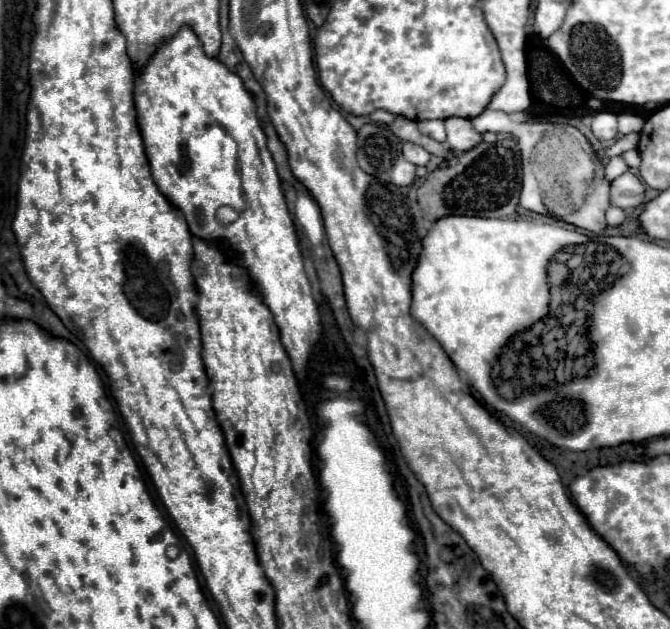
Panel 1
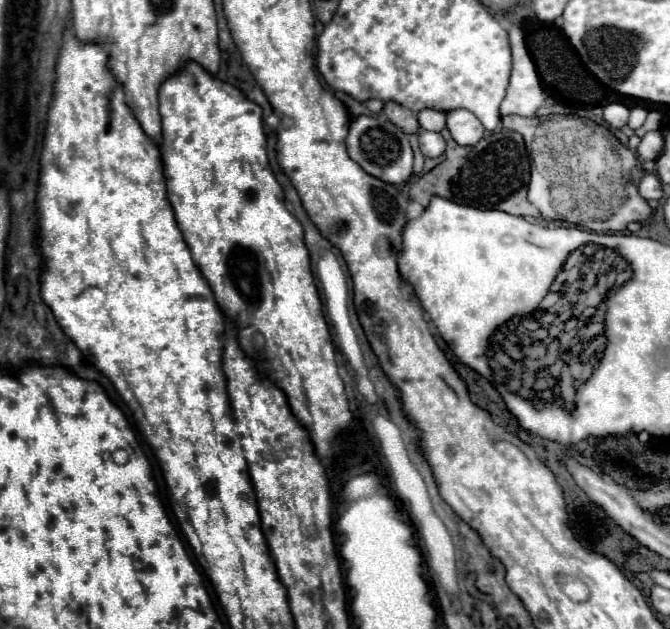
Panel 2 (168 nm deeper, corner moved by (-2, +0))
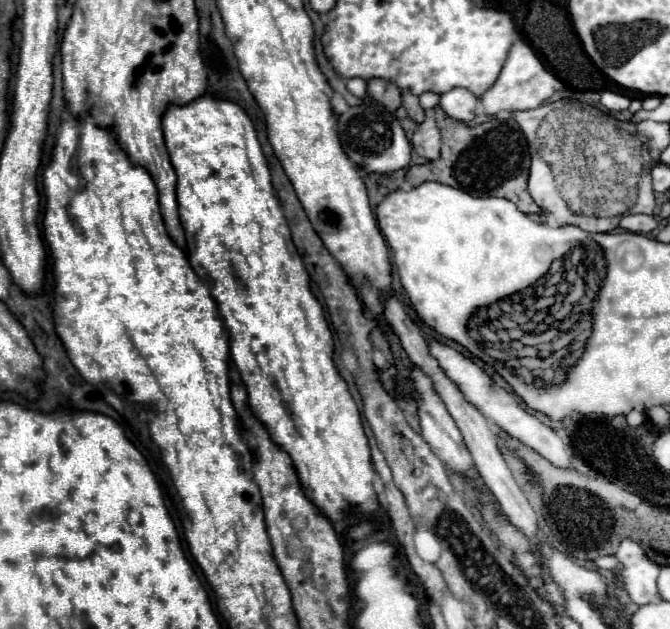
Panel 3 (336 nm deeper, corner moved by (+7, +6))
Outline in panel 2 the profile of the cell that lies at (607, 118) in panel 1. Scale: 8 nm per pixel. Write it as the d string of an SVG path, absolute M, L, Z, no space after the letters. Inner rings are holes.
M609 104L605 106L603 118L611 128L623 128L629 118L629 108L625 108L623 104Z

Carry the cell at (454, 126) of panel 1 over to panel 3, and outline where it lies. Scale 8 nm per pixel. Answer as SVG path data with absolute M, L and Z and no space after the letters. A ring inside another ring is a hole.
M452 88L450 92L440 96L440 106L454 120L474 120L474 112L478 108L478 96L466 88Z

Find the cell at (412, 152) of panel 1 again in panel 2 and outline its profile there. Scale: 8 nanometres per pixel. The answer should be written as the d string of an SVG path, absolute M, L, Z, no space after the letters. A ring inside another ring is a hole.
M419 132L419 148L425 158L437 158L445 152L445 140L437 132Z

